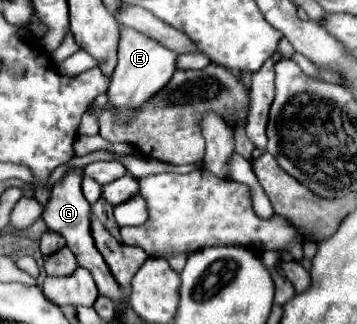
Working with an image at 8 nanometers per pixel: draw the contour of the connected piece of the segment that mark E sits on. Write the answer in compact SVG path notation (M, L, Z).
M120 27L120 43L118 43L118 65L112 73L112 81L108 87L108 101L120 111L120 119L132 115L136 107L152 99L156 91L160 91L176 71L178 53L164 47L156 39L150 39L130 27Z

